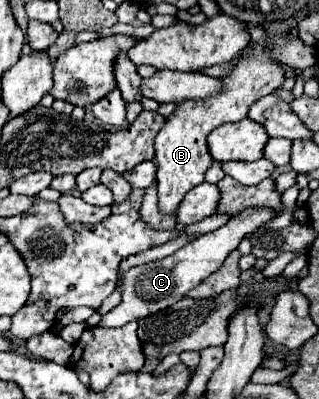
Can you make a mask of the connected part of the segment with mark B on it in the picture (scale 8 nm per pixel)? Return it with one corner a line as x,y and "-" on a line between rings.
250,42
244,54
240,54
236,68
230,76
224,76
224,92
218,96
210,96
204,100
186,100
180,102
176,112
168,116
164,128
156,136
156,164
158,164
158,210
164,216
176,216
178,206
190,186
198,186
204,182
206,170
212,166
212,156
208,152
208,134
226,124
226,122
238,122
248,116
250,106
268,94
272,94
276,88
280,88
285,78
283,64
274,62
262,44

